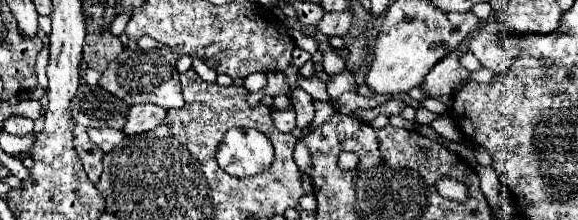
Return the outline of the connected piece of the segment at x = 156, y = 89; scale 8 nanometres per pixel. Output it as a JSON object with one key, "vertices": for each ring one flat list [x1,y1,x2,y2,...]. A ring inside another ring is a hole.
{"vertices":[[154,47,154,49,124,49,116,61,108,65,108,69,100,77,100,87,114,93,116,97,122,97,128,105,136,103,154,103,164,109,182,107,184,99,180,93,180,79,176,71,176,59,178,55,172,49]]}

